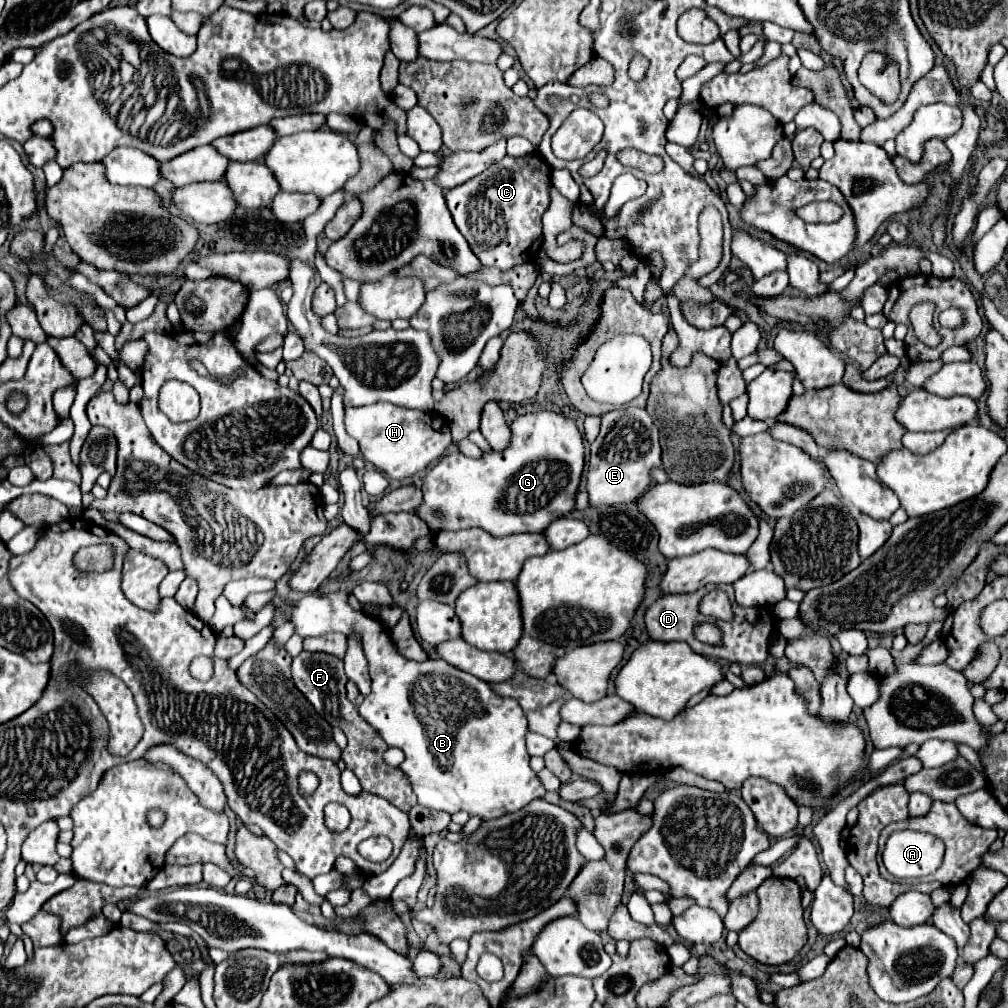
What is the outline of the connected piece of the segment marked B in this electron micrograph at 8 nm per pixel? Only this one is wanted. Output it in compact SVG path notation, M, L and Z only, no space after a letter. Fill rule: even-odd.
M334 592L330 596L306 594L296 604L284 602L280 596L276 596L274 604L278 610L282 610L286 620L294 622L296 634L300 634L302 638L324 636L328 632L340 632L346 638L358 638L368 660L368 672L372 680L372 692L358 706L358 712L364 716L364 720L370 720L370 724L380 732L388 746L404 750L406 760L400 764L400 768L412 782L420 806L442 810L448 814L464 810L470 816L482 816L484 820L490 820L500 818L508 812L516 812L524 808L524 804L546 794L538 774L530 768L530 756L524 742L528 722L524 710L516 700L498 696L496 692L492 692L490 684L464 670L458 670L442 658L416 662L402 656L390 636L390 630L374 616L354 610L348 604L348 594L344 592Z

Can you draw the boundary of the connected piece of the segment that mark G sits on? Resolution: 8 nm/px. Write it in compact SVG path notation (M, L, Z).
M548 410L518 416L512 422L512 442L504 452L484 454L480 460L468 458L462 452L452 452L442 456L442 460L424 478L424 502L418 510L420 518L428 524L430 536L416 542L416 550L432 550L432 538L438 530L464 530L464 528L484 528L492 536L508 536L516 532L544 532L546 526L566 516L574 510L576 494L580 486L580 476L584 470L584 444L574 420L564 414L554 414Z

